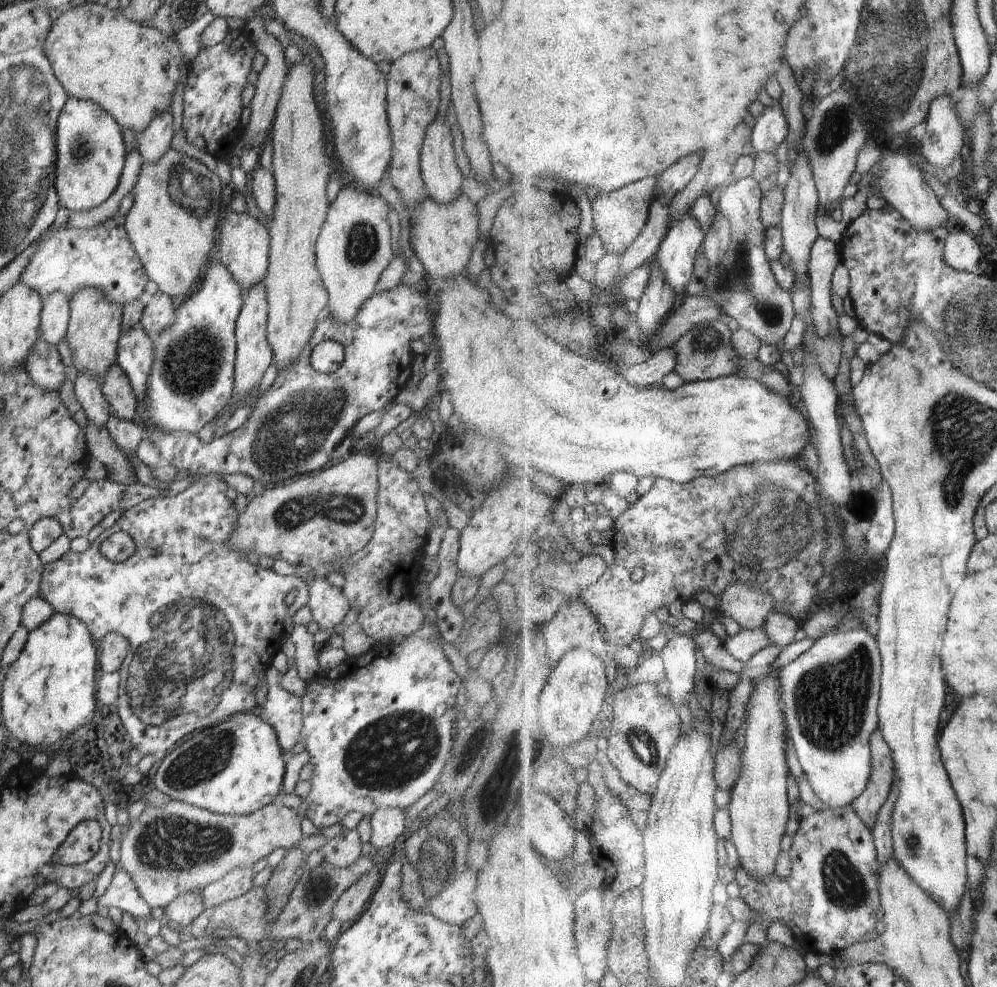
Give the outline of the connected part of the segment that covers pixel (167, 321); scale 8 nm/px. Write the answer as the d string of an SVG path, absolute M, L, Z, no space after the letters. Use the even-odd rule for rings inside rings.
M159 290L143 307L140 326L147 332L150 340L155 343L159 339L160 333L174 322L175 314L174 300Z

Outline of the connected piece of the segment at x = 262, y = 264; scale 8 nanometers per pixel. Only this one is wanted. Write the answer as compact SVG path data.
M230 211L225 219L220 222L218 230L218 261L239 282L242 289L248 290L250 286L257 285L267 275L269 263L270 235L266 226L258 219L247 213Z

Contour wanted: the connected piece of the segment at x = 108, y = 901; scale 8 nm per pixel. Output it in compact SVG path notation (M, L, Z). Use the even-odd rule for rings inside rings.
M122 868L118 869L112 877L109 887L103 896L98 899L97 912L100 907L110 908L116 906L126 911L134 918L152 920L148 903L139 895L134 881Z

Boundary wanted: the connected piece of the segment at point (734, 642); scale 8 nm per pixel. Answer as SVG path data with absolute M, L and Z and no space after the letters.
M740 629L738 634L726 640L727 648L740 660L754 658L760 650L773 644L768 631Z

